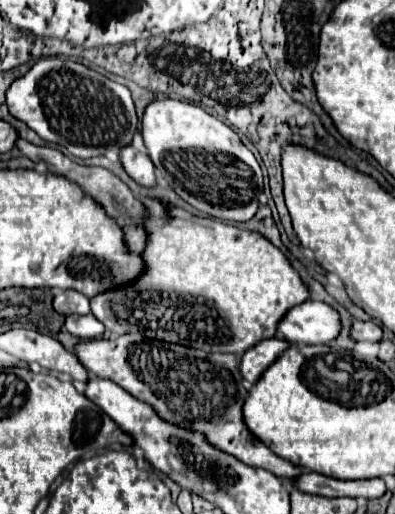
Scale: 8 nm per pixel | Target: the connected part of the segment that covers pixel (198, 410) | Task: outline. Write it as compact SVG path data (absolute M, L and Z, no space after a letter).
M125 333L113 341L111 339L79 341L75 345L75 355L87 371L91 371L97 377L115 381L119 387L123 387L127 393L131 393L135 399L151 405L161 419L167 419L167 423L185 427L187 431L203 433L205 439L209 439L209 443L213 443L213 447L219 447L219 451L227 451L227 455L233 455L235 459L239 459L245 465L267 469L275 477L285 479L293 485L293 479L297 479L297 475L301 475L301 469L295 467L293 463L289 463L287 459L281 459L279 455L275 455L263 441L259 441L247 429L247 425L243 421L243 405L245 405L245 397L249 397L249 391L243 387L243 379L255 383L263 375L263 371L289 347L291 347L291 343L285 343L285 339L273 337L273 339L261 341L257 347L251 347L249 351L245 351L243 357L239 357L239 355L225 355L225 353L207 353L201 349L181 347L177 343L145 339L143 335L137 335L137 333Z

